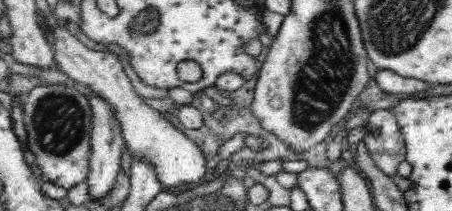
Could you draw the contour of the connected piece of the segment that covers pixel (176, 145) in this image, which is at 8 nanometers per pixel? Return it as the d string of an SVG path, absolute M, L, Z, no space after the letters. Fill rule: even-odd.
M60 25L54 34L44 33L49 43L53 45L54 56L60 70L70 79L88 87L93 95L101 97L108 104L114 120L119 125L123 144L128 149L130 157L153 167L162 192L180 195L180 187L200 184L210 177L206 167L208 159L202 153L200 146L176 128L164 114L143 102L142 97L134 91L130 80L122 70L124 69L122 63L114 53L91 51L74 36L70 36L66 30L60 28Z

